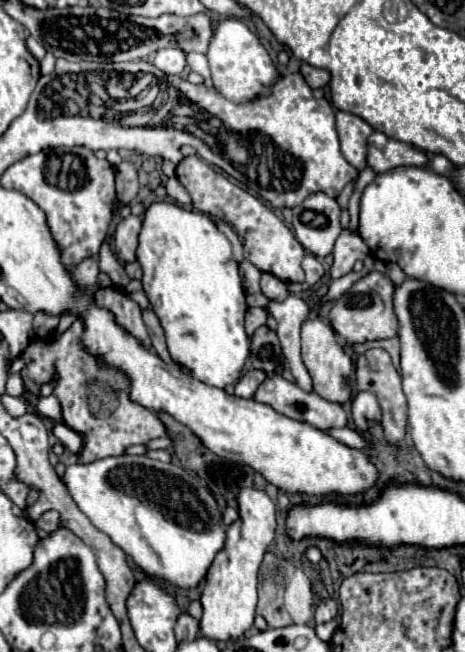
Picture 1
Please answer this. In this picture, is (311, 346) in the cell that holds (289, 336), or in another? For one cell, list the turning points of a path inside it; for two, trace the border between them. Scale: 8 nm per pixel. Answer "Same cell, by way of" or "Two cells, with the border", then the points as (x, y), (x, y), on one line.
Two cells, with the border (309, 319), (301, 327), (301, 357), (306, 370), (308, 370), (308, 374), (311, 376), (313, 391)

